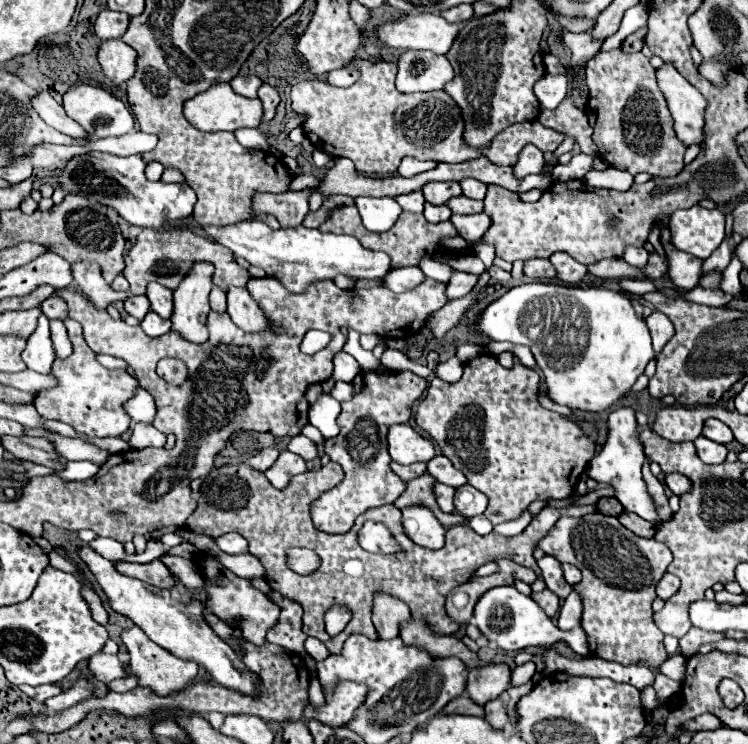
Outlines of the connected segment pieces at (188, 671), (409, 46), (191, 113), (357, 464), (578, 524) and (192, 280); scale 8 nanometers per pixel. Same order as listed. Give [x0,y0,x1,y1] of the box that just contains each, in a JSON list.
[[122,626,198,696],[374,14,458,54],[184,82,262,132],[310,370,426,532],[538,512,680,704],[172,262,212,342]]

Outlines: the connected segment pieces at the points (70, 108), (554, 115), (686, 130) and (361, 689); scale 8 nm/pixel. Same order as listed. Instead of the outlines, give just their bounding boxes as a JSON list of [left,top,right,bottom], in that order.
[[64,84,134,138],[538,96,596,154],[656,62,706,146],[304,682,366,726]]

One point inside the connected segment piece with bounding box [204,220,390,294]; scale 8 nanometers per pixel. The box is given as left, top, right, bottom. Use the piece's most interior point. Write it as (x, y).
(298, 257)

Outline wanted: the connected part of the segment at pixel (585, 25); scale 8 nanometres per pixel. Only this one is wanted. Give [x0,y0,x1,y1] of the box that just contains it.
[556,16,594,32]

